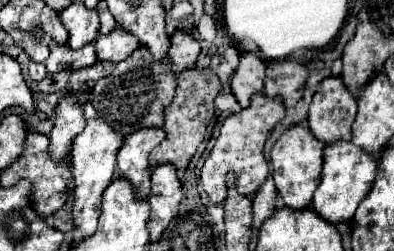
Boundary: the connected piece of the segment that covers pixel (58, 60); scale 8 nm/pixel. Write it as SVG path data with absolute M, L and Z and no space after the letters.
M52 42L52 46L50 46L50 56L48 56L48 60L46 60L46 68L48 68L50 72L58 72L58 70L66 68L66 58L68 58L68 48Z

